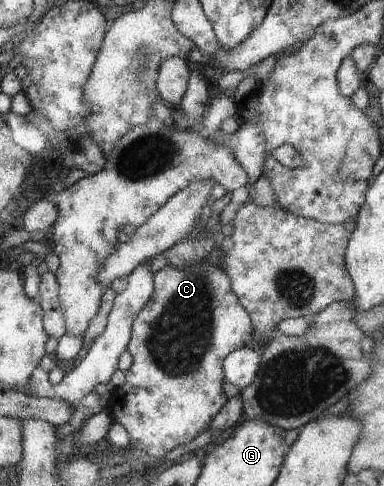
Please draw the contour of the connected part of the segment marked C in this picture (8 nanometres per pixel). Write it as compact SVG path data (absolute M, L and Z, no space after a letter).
M207 255L201 261L197 261L197 263L187 262L183 269L177 269L167 263L153 275L154 294L147 301L147 305L142 309L142 312L134 318L133 328L130 332L130 342L126 349L133 362L131 363L131 367L125 371L125 383L121 387L114 388L109 393L110 397L107 405L108 419L112 422L118 422L125 429L129 438L128 447L143 451L159 461L162 461L163 457L171 450L189 443L198 434L201 434L208 428L215 415L217 415L226 403L226 398L222 391L223 377L221 367L223 359L229 353L253 342L253 329L249 317L245 309L238 303L235 295L231 292L229 277L221 269L217 269L217 267L213 267L213 265L207 263L206 258Z

